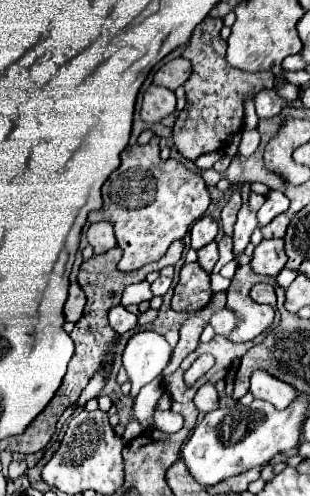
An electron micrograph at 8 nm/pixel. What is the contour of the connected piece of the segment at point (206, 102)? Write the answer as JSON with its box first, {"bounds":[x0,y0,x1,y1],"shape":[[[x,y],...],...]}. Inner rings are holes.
{"bounds":[173,16,275,160],"shape":[[[207,16],[193,32],[183,56],[191,60],[193,72],[185,86],[187,106],[179,112],[179,118],[173,126],[173,142],[177,150],[187,160],[197,160],[201,154],[225,148],[229,134],[239,132],[243,126],[243,102],[257,96],[261,90],[271,90],[275,86],[271,72],[241,72],[231,68],[225,60],[225,40],[221,38],[223,20]]]}

